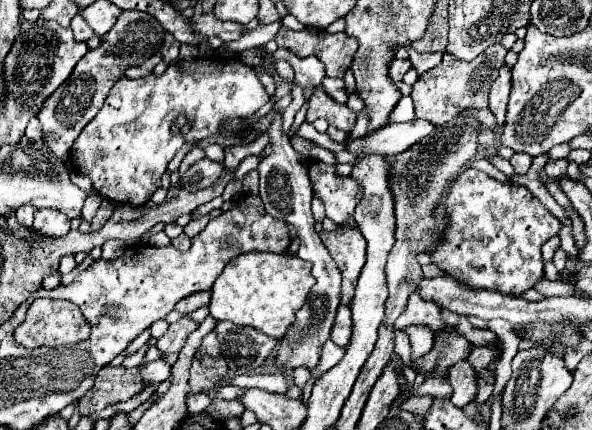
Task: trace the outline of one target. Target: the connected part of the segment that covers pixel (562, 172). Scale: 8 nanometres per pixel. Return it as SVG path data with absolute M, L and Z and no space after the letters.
M559 159L559 161L549 161L545 165L547 175L551 177L565 177L567 175L567 159Z

